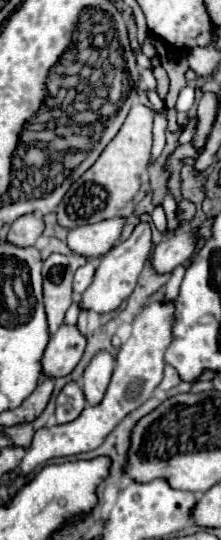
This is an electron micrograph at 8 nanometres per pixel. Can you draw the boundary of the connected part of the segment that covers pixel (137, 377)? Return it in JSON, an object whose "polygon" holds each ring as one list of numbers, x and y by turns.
{"polygon":[[159,292,157,296,149,298,149,302,141,308,141,312,133,320,133,334,131,338,121,344,121,350,115,360,113,376,107,386,107,392,103,400,97,406,85,406,83,412,67,422,67,424,55,424,55,426,43,426,35,432,31,446,27,448,25,458,19,464,19,474,27,476,33,472,41,462,47,462,51,458,61,456,75,456,81,452,95,450,103,444,103,440,109,436,109,432,133,410,137,410,143,402,147,402,153,396,153,390,163,380,163,368,165,360,163,354,167,346,173,342,173,318,175,318,175,300,165,300,165,294]]}

